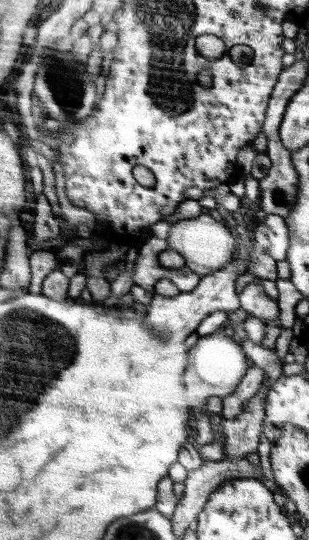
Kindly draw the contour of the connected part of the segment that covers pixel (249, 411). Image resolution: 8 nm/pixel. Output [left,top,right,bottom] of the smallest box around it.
[222,372,268,459]

